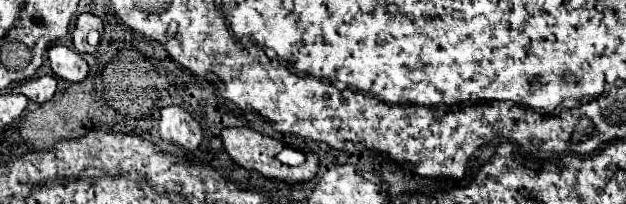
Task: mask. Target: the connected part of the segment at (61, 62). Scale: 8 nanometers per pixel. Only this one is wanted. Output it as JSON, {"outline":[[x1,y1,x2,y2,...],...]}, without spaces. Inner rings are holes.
{"outline":[[53,46,49,48,49,62,55,76,67,82,81,82,87,76,87,62,81,58,79,52,67,46]]}

